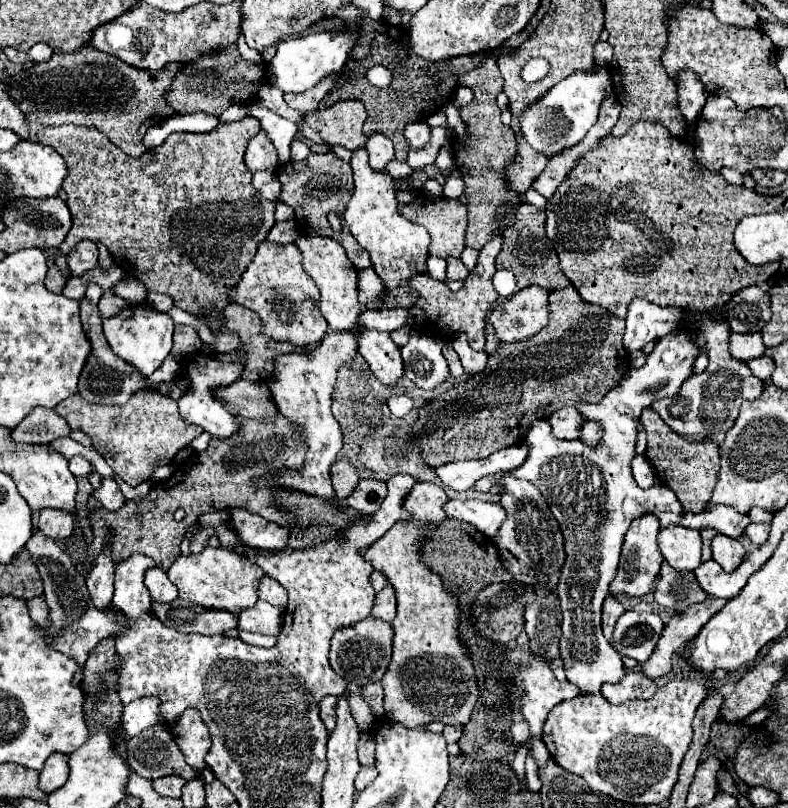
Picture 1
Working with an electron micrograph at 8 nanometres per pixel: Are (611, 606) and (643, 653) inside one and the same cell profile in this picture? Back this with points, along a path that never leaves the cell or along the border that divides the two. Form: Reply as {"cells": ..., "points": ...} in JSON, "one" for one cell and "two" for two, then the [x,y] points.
{"cells":"two","points":[[610,640],[612,639],[613,631],[615,630],[615,625],[618,623],[619,617],[621,617],[621,615],[623,615],[623,613],[627,610]]}

